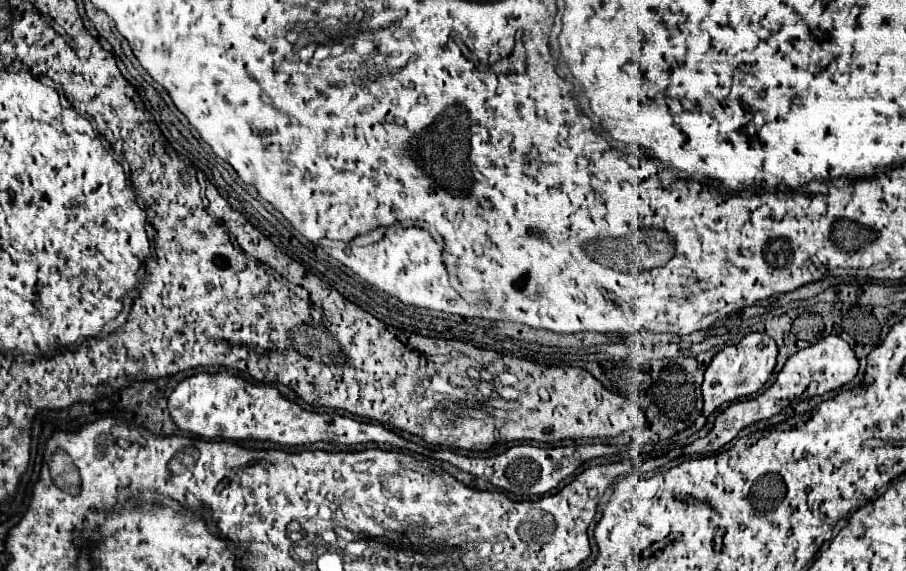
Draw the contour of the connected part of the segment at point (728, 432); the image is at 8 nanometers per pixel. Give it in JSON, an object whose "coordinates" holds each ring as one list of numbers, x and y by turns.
{"coordinates":[[828,335,820,343,816,343,812,347,806,347,806,349,798,351,796,355,792,355,786,361,786,365,782,367,782,371,776,377,776,381,772,383,772,387,766,389,762,395,758,395,754,399,732,403,724,413,720,413,716,417,714,429,704,439,698,439,692,445,682,447,680,449,682,453,676,457,718,451,724,445,728,445,750,423,756,423,756,421,762,421,762,419,770,419,770,417,778,415,782,409,786,409,788,405,792,405,794,401,798,403,798,401,810,399,814,395,824,395,828,391,834,391,834,389,850,383,858,375,858,367,860,365,858,365,858,359,856,359,856,353,852,351,852,347,844,339,840,339,838,335]]}

